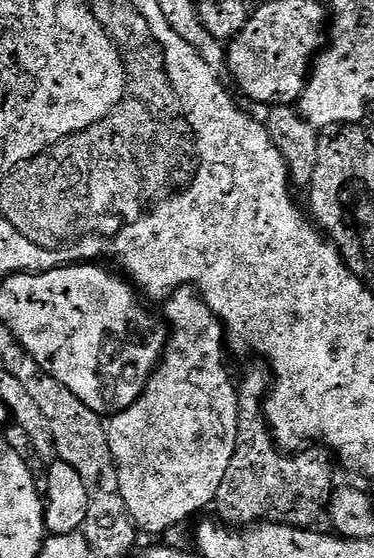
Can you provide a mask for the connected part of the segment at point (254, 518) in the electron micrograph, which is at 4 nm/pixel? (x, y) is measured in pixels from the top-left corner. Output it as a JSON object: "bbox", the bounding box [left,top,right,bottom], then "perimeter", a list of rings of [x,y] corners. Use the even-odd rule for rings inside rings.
{"bbox":[214,411,330,527],"perimeter":[[[247,411],[242,413],[235,456],[225,470],[225,478],[221,478],[221,486],[217,486],[214,515],[227,526],[286,524],[291,520],[294,527],[312,527],[317,510],[315,502],[322,496],[322,490],[330,489],[330,455],[315,452],[313,448],[296,453],[280,451],[264,421],[256,413],[255,416]],[[247,480],[259,480],[259,484],[247,485]]]}

